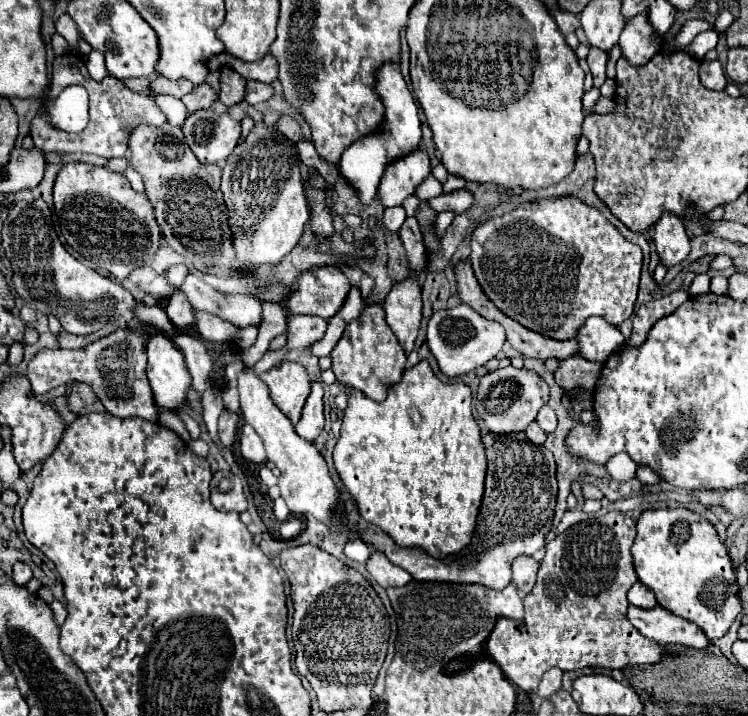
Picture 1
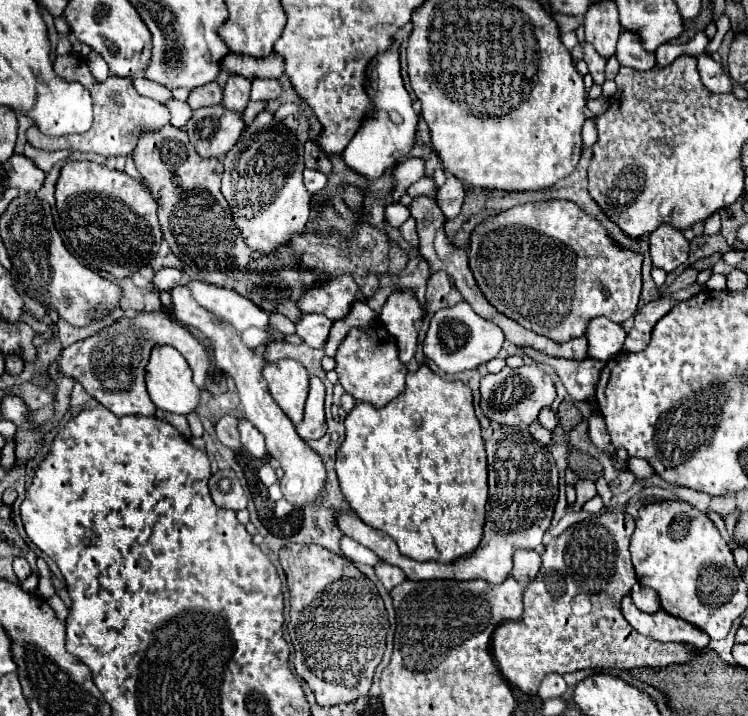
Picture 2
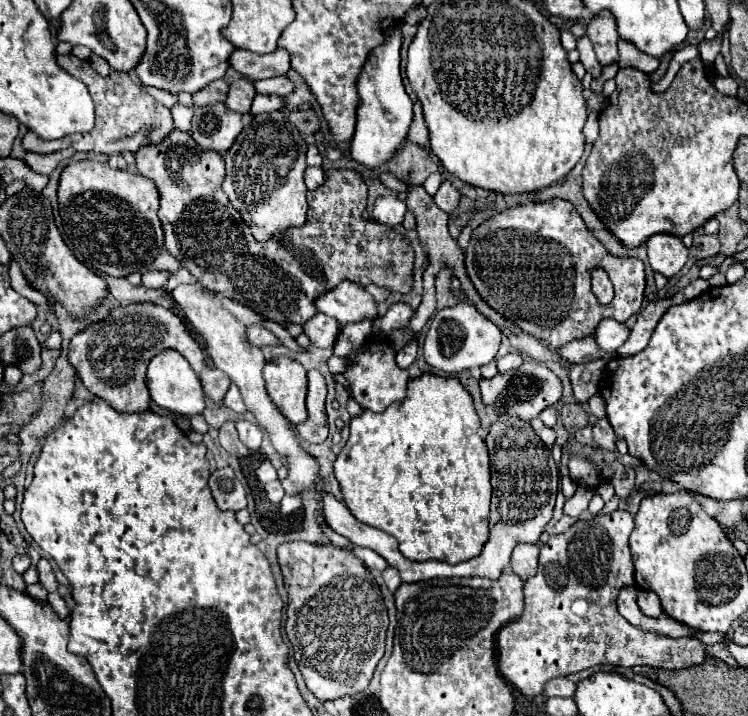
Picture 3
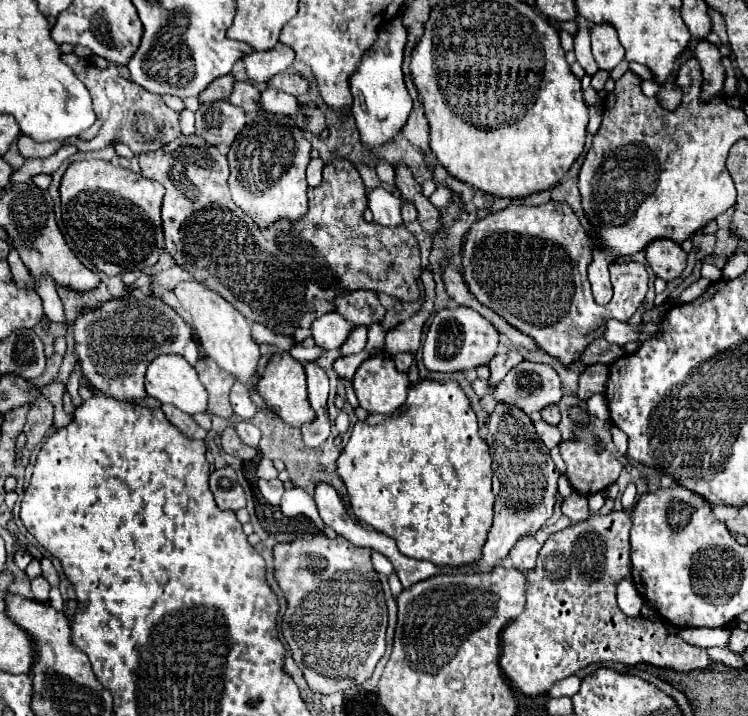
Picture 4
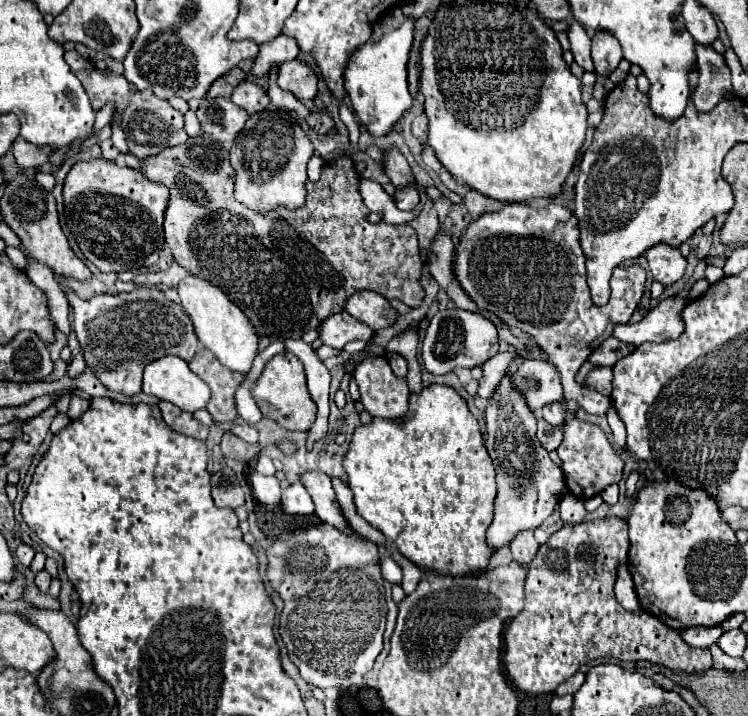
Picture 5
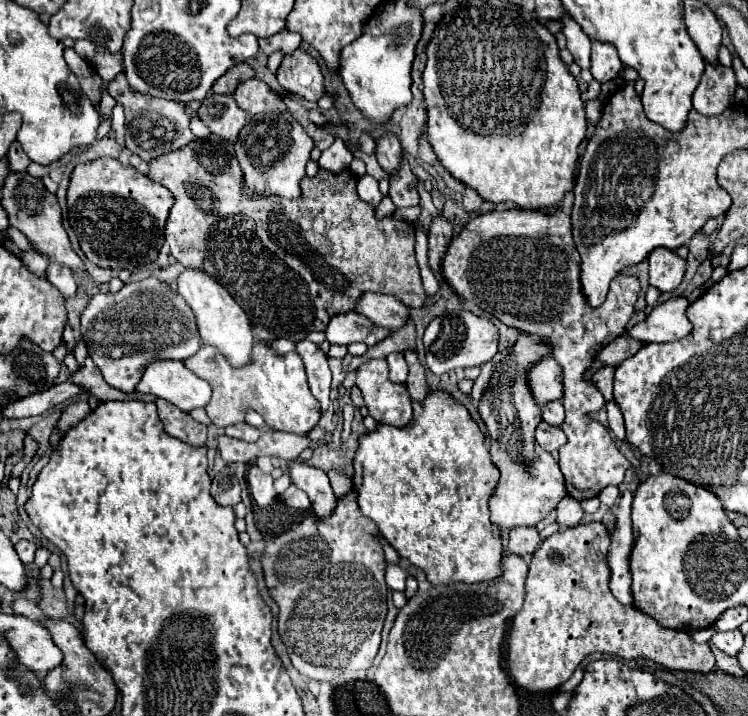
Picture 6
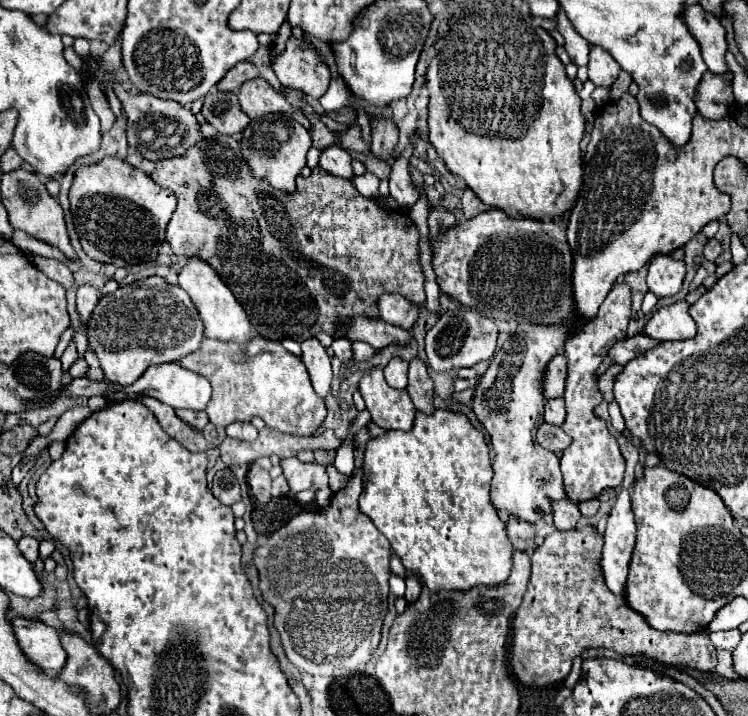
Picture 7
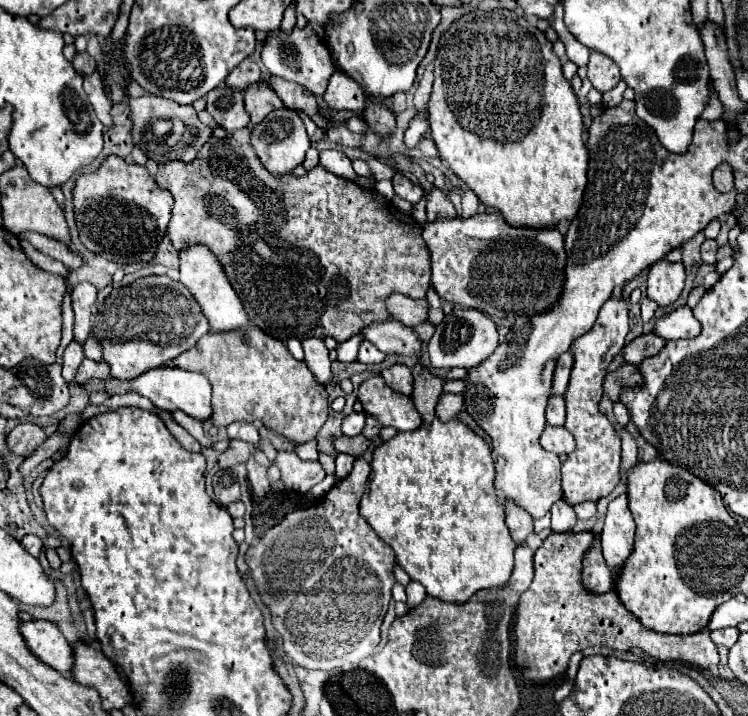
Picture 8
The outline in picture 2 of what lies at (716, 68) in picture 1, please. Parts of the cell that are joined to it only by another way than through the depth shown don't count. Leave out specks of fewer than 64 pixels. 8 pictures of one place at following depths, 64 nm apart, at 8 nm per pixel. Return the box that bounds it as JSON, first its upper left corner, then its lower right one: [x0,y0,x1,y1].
[698,54,732,92]

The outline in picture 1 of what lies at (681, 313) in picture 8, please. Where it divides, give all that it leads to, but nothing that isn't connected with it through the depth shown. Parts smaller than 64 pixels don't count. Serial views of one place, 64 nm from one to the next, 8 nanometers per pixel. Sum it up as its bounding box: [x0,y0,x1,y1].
[576,316,624,364]

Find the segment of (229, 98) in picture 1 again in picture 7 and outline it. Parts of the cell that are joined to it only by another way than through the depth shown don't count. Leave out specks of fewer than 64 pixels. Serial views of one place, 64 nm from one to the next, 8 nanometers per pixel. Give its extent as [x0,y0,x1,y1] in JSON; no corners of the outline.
[238,78,311,130]

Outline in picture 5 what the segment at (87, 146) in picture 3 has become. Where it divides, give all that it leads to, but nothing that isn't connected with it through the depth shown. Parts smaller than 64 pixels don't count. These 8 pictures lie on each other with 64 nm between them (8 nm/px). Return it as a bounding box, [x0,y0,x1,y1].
[12,50,188,168]

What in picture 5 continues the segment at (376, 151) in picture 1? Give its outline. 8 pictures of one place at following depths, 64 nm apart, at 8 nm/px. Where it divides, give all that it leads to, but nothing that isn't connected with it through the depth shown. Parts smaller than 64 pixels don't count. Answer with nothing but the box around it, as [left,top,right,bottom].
[344,6,414,138]

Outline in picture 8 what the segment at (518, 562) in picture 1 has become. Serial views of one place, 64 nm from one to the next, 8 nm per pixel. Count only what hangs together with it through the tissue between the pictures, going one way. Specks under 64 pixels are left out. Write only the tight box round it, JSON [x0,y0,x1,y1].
[506,504,534,544]

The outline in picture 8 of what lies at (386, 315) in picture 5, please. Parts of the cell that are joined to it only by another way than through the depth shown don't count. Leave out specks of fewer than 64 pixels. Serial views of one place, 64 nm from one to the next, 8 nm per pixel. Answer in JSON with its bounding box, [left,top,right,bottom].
[386,294,428,326]

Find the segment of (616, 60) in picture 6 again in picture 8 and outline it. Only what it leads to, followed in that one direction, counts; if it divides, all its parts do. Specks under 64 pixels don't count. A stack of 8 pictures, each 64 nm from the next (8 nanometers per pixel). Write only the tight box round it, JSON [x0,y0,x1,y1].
[588,52,620,92]

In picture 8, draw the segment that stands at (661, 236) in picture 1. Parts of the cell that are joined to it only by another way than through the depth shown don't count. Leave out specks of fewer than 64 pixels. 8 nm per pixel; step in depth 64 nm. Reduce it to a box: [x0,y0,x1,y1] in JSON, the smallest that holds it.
[648,260,684,306]

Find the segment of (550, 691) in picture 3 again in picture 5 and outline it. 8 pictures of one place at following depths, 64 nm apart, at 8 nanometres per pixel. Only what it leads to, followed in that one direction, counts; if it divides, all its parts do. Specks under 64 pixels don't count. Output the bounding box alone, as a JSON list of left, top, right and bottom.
[554,672,584,696]

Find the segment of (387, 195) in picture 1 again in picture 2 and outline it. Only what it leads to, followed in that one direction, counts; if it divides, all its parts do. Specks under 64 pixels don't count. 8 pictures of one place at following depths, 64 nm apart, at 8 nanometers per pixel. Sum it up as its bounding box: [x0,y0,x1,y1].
[392,158,424,202]

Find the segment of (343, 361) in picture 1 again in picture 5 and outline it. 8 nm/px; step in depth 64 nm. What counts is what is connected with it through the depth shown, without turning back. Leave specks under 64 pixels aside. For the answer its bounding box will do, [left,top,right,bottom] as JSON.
[354,360,408,418]

